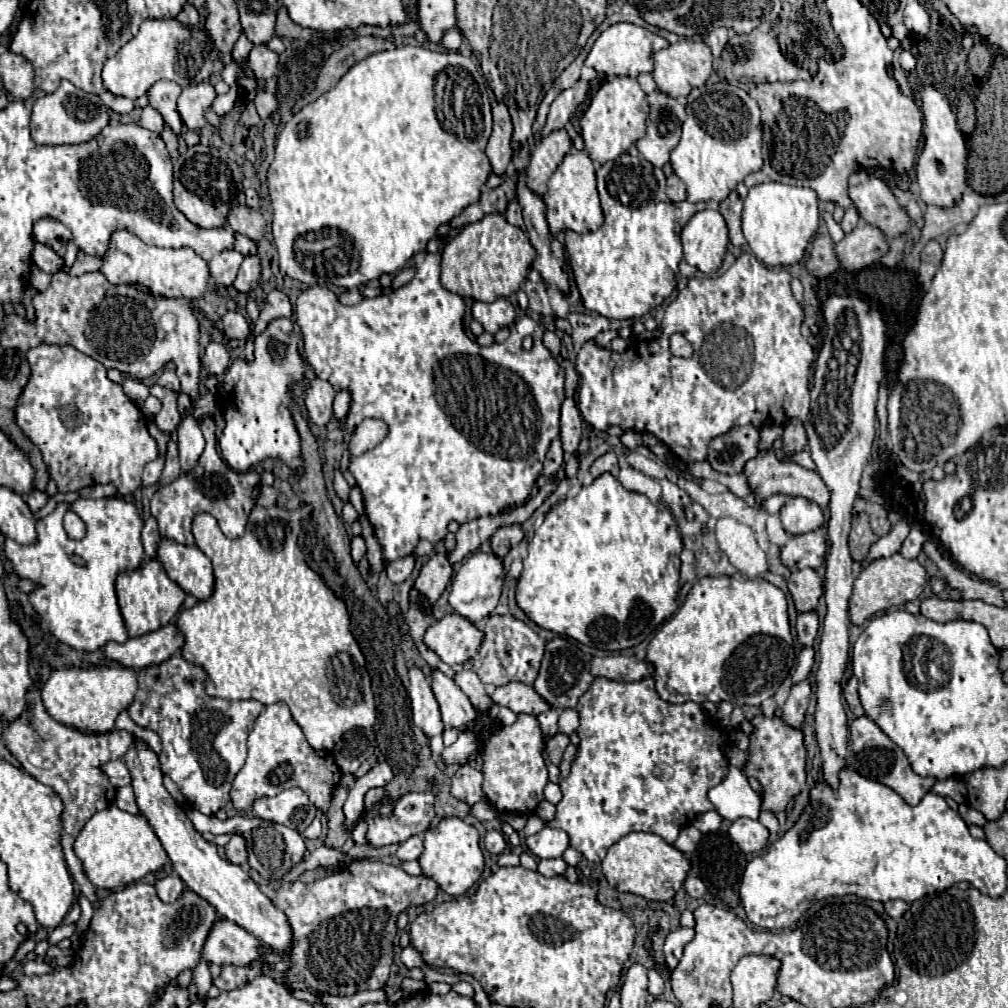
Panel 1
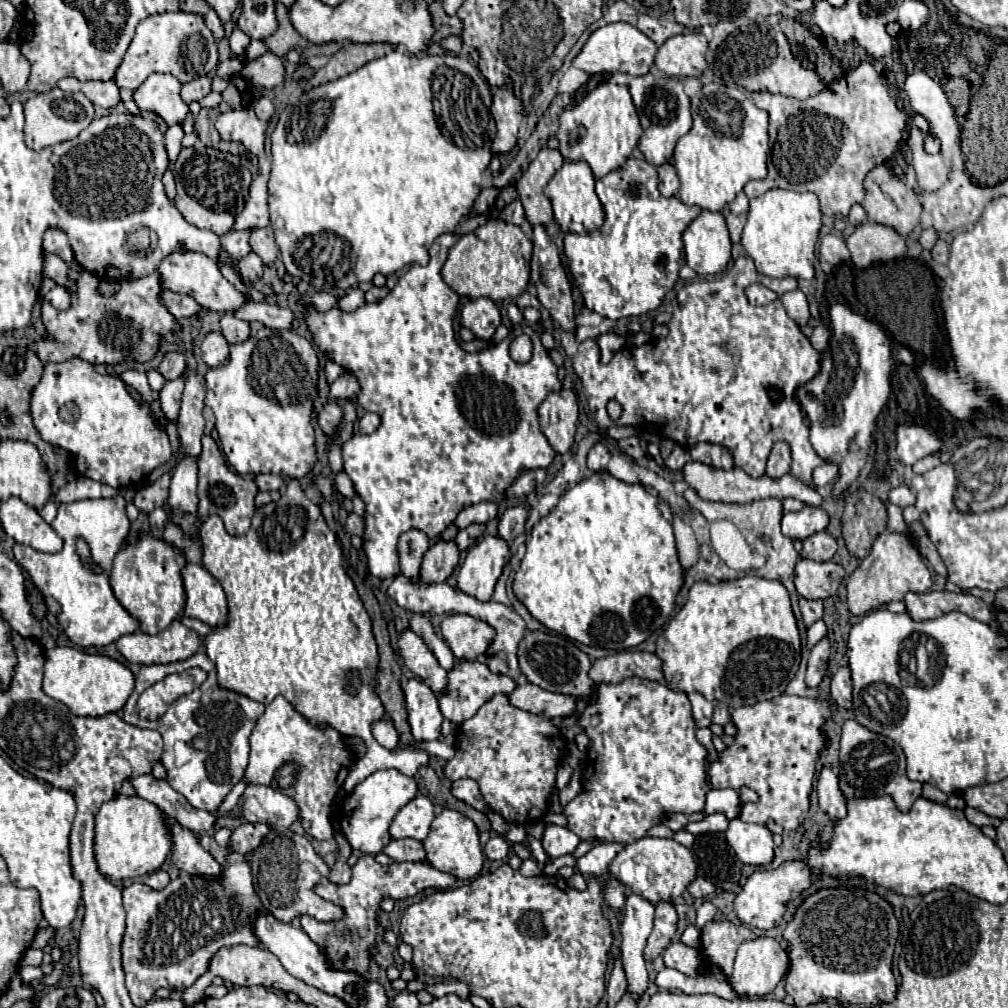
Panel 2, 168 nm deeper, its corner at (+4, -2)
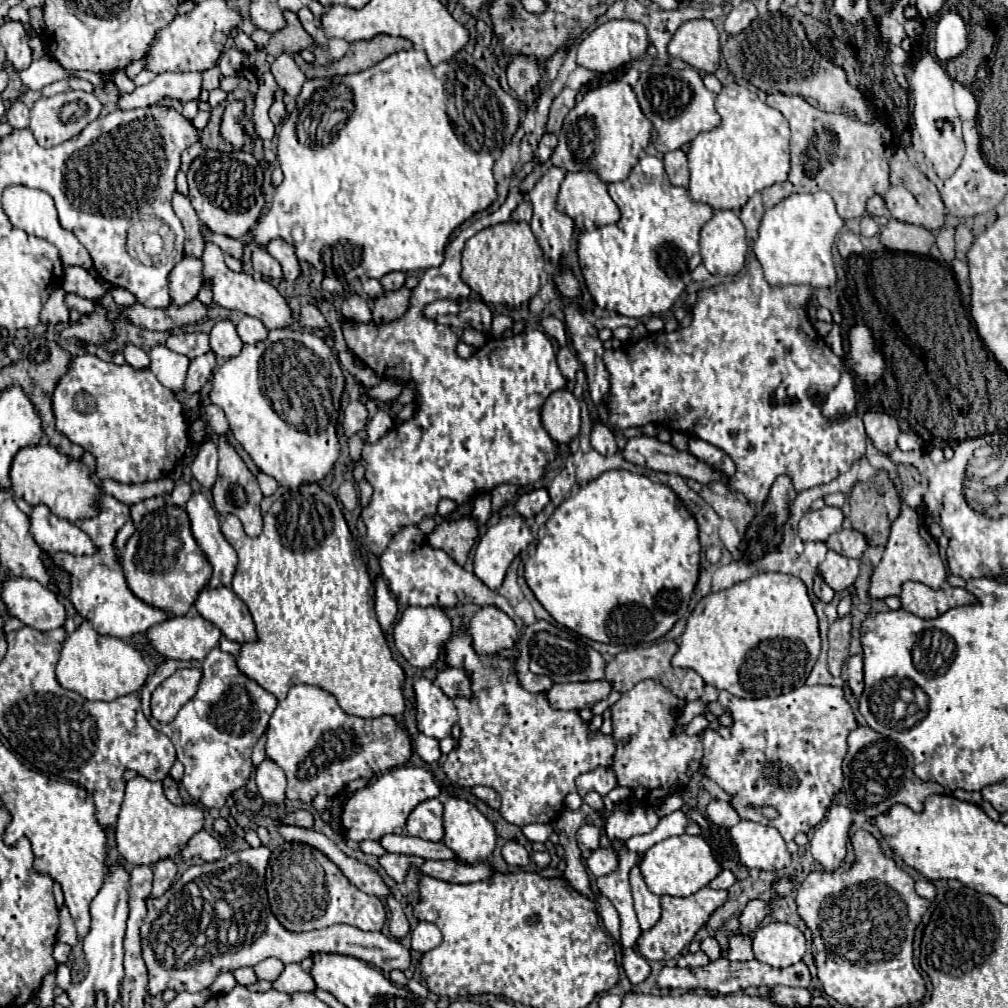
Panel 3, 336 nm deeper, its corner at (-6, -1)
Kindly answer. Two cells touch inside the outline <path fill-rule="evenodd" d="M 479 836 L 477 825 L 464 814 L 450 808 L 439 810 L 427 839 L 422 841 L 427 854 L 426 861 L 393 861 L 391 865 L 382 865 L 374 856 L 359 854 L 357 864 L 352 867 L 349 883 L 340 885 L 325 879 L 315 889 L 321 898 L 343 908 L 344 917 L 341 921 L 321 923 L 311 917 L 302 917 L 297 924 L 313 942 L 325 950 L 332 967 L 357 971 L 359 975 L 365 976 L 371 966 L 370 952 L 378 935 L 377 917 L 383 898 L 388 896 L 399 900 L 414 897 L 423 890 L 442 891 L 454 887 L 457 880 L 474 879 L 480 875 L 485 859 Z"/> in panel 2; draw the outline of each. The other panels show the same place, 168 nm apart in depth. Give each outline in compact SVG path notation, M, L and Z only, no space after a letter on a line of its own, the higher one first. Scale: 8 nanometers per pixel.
M450 808L439 810L427 839L422 841L427 854L426 861L437 870L453 874L458 880L472 880L480 875L485 859L479 836L477 825L464 814Z
M359 854L357 864L352 867L350 882L344 885L334 884L325 879L321 881L315 889L316 894L333 902L336 906L341 906L344 917L341 921L321 923L314 921L311 917L298 919L297 924L302 927L313 942L321 946L328 955L328 961L332 967L339 970L357 971L359 975L366 975L370 968L370 952L374 945L377 932L377 917L380 912L380 902L387 896L393 900L414 897L423 890L434 889L442 891L451 889L456 884L458 878L453 874L437 870L428 861L423 862L395 862L391 865L382 865L369 854Z

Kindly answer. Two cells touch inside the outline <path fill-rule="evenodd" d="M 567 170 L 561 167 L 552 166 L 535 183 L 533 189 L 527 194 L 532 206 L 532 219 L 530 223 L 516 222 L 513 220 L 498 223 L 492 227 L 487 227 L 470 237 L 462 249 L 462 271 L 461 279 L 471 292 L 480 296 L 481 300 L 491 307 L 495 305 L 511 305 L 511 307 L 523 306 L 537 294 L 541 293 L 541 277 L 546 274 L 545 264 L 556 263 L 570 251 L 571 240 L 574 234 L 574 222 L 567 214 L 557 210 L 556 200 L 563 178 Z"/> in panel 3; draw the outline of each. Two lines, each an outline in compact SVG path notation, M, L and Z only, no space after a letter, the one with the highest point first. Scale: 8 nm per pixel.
M552 166L543 176L535 183L533 189L527 194L527 199L530 200L532 206L532 219L530 222L531 230L539 246L543 250L544 257L549 263L559 265L560 260L570 251L571 240L574 234L574 222L567 214L557 210L556 200L563 178L567 170L561 167Z
M510 220L482 229L464 243L460 277L469 286L471 292L478 294L485 304L491 305L493 308L496 308L495 305L499 305L499 303L519 307L521 303L523 306L527 305L535 295L542 292L540 290L541 277L546 274L545 264L548 265L549 261L544 257L543 250L531 230L530 223Z

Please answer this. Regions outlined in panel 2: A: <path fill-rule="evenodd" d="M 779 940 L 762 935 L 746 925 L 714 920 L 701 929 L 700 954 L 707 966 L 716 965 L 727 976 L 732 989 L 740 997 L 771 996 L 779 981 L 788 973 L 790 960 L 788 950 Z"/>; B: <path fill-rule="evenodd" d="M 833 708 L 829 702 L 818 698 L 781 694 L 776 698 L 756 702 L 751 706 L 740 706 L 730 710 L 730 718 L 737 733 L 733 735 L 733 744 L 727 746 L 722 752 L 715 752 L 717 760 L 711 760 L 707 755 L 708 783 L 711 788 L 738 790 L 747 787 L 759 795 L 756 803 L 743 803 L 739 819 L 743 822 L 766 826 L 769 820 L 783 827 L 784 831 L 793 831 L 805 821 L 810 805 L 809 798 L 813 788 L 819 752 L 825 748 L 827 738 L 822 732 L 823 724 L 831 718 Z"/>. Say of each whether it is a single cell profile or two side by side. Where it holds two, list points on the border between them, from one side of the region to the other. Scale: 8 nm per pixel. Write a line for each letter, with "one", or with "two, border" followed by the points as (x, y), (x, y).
A: two, border (759, 933), (752, 939), (744, 940), (737, 947), (732, 970), (727, 976)
B: one

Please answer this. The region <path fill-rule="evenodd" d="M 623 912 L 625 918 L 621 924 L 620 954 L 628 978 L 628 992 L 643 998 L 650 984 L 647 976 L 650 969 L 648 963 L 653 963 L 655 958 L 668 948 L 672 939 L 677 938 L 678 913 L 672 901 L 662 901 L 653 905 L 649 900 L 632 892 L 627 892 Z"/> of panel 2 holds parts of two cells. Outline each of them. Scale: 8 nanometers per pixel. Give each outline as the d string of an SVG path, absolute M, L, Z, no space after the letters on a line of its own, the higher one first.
M627 892L623 912L625 918L623 918L623 924L621 924L620 954L628 978L628 992L635 993L643 998L647 986L650 984L649 976L647 976L647 971L650 968L643 957L643 952L654 926L654 905L638 894Z
M672 901L654 905L654 926L643 952L646 962L653 963L668 948L672 939L677 938L677 914L676 905Z

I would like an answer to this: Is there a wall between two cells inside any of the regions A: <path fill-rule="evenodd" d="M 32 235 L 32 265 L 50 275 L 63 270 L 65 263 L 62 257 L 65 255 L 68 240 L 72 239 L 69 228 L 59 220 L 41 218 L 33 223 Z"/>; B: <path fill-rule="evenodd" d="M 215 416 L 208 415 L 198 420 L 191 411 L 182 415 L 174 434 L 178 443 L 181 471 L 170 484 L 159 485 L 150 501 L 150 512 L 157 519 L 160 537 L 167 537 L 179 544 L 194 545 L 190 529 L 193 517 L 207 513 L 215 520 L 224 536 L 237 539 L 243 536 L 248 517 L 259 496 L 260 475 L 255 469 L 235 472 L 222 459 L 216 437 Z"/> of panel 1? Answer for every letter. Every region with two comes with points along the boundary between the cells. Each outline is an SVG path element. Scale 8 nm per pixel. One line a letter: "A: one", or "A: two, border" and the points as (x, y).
A: two, border (34, 241), (44, 243), (61, 257)
B: two, border (199, 420), (204, 440), (203, 449), (189, 470), (182, 471)

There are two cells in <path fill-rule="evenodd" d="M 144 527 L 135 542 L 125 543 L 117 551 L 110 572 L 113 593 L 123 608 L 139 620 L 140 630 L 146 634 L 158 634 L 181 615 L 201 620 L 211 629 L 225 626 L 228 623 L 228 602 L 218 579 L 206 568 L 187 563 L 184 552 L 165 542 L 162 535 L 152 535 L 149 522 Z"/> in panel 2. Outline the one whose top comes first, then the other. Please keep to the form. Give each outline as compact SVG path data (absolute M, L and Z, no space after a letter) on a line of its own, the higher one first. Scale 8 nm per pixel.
M149 522L144 527L135 542L125 543L117 551L110 572L110 584L123 608L139 620L140 630L153 635L169 628L183 612L186 594L182 568L187 562L184 552L165 542L162 535L150 533Z
M191 562L182 568L182 578L186 594L181 615L201 620L212 628L222 628L228 623L228 602L225 591L218 579Z

